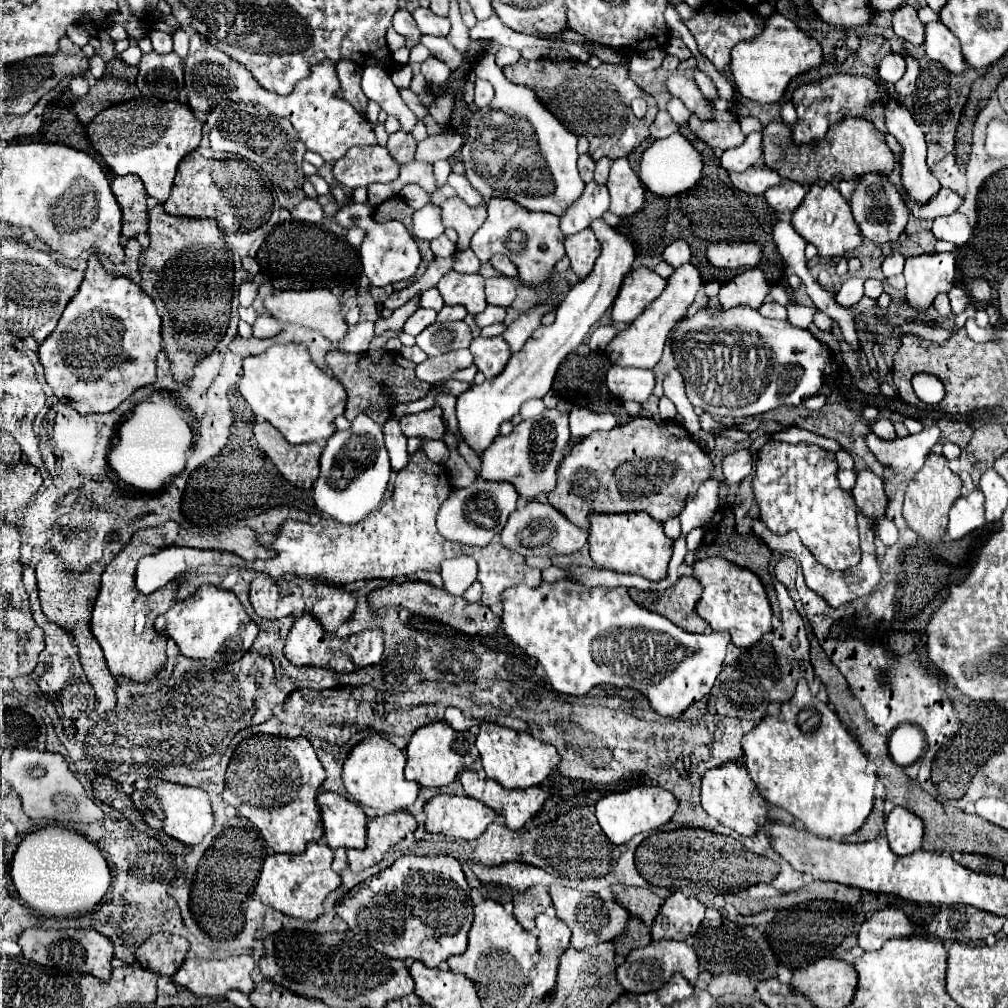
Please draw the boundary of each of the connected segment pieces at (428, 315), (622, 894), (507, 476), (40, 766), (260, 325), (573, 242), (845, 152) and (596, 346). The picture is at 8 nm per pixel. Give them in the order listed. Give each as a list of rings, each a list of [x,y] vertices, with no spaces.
[[[419,308],[403,326],[403,330],[411,336],[417,336],[421,330],[425,330],[427,326],[431,326],[437,318],[437,312],[435,310],[427,310],[427,308]]]
[[[617,886],[615,888],[615,900],[629,910],[629,914],[641,918],[647,926],[653,924],[655,916],[661,908],[661,898],[653,894],[647,888],[635,888],[635,886]]]
[[[555,408],[547,410],[537,420],[523,420],[507,436],[497,436],[495,442],[483,452],[481,478],[489,482],[509,482],[515,486],[523,500],[533,500],[537,496],[547,496],[555,490],[555,472],[565,458],[565,448],[569,444],[569,422],[567,414]]]
[[[17,750],[3,770],[5,782],[21,796],[23,810],[29,818],[47,818],[59,822],[97,822],[103,820],[103,810],[85,794],[81,782],[69,770],[69,764],[61,754],[39,752],[39,750]]]
[[[267,314],[259,316],[259,318],[255,320],[255,324],[253,324],[253,336],[255,336],[255,338],[273,338],[273,336],[277,336],[281,330],[283,330],[283,324],[281,324],[279,320],[267,316]]]
[[[587,228],[579,234],[565,238],[565,252],[571,260],[571,270],[579,276],[579,280],[583,280],[593,270],[593,264],[601,252],[601,244],[591,228]]]
[[[845,118],[841,124],[833,124],[827,138],[813,142],[813,146],[795,146],[791,142],[791,128],[783,122],[769,122],[763,128],[763,160],[781,178],[801,184],[859,180],[869,172],[889,176],[895,168],[895,154],[885,146],[885,134],[865,118]]]
[[[601,326],[601,328],[597,328],[590,336],[589,348],[593,352],[603,352],[613,336],[615,336],[615,330],[611,326]]]

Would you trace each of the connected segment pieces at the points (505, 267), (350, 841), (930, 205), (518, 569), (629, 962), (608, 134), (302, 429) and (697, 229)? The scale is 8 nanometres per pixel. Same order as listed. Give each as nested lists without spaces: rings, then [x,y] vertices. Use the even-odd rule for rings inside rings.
[[[495,254],[495,256],[491,258],[491,264],[493,264],[493,268],[497,268],[503,276],[511,276],[511,278],[517,278],[517,276],[519,276],[517,266],[515,266],[505,254]]]
[[[321,792],[317,796],[321,806],[325,838],[329,848],[363,848],[367,840],[367,816],[359,804],[341,794]]]
[[[897,188],[897,190],[901,194],[901,198],[905,200],[905,204],[909,206],[909,212],[915,218],[921,218],[921,220],[935,220],[937,216],[947,216],[947,214],[955,212],[963,204],[963,200],[955,192],[951,192],[951,190],[939,190],[939,194],[935,194],[935,198],[931,198],[931,202],[927,202],[923,206],[923,210],[919,210],[919,202],[915,202],[907,194],[907,190],[903,190],[903,188]]]
[[[495,536],[491,540],[491,544],[487,544],[485,548],[469,548],[469,546],[461,546],[461,544],[447,544],[447,548],[453,548],[457,556],[461,554],[469,554],[477,560],[479,564],[479,582],[483,584],[483,604],[489,606],[493,612],[501,612],[501,590],[503,588],[511,588],[511,586],[517,586],[517,584],[529,584],[529,586],[539,586],[543,580],[541,580],[541,572],[539,570],[533,570],[525,564],[525,558],[521,554],[515,554],[515,552],[509,552],[499,536]]]
[[[663,940],[663,942],[651,942],[645,948],[633,950],[625,962],[617,968],[617,982],[625,988],[625,992],[653,992],[659,990],[669,978],[679,972],[683,978],[687,978],[691,984],[695,984],[697,974],[699,974],[699,960],[693,948],[689,948],[685,942],[675,942],[675,940]]]
[[[519,58],[515,64],[505,66],[503,74],[509,82],[531,88],[539,102],[543,102],[543,106],[557,120],[561,120],[569,132],[585,136],[591,144],[589,154],[593,160],[603,156],[617,160],[631,154],[649,136],[649,126],[657,114],[655,98],[645,92],[645,100],[649,104],[647,114],[643,118],[633,116],[631,100],[643,96],[643,90],[631,80],[629,72],[617,64],[601,64],[599,68],[591,68],[579,60],[553,62],[549,58]]]
[[[273,344],[263,354],[245,358],[239,392],[253,414],[281,430],[289,444],[325,442],[335,432],[333,420],[345,412],[347,402],[345,388],[333,376],[319,370],[301,344]]]
[[[683,126],[679,132],[683,136],[687,136],[693,142],[693,146],[697,146],[697,150],[701,152],[703,162],[705,162],[703,178],[695,186],[695,192],[687,192],[679,198],[669,198],[669,200],[647,194],[647,202],[643,204],[643,208],[633,216],[623,218],[623,222],[619,224],[619,230],[623,230],[623,234],[633,242],[637,254],[643,254],[643,256],[661,254],[673,240],[681,238],[689,244],[693,254],[699,254],[699,260],[693,260],[693,264],[697,268],[709,266],[705,250],[711,242],[721,242],[721,240],[723,242],[741,242],[741,240],[749,240],[753,236],[753,240],[757,244],[761,244],[761,248],[763,248],[763,260],[761,260],[759,268],[767,272],[769,282],[779,282],[783,278],[785,266],[783,266],[783,258],[779,258],[779,254],[775,250],[775,242],[771,236],[771,226],[777,220],[773,210],[767,206],[763,196],[749,196],[749,194],[743,194],[741,190],[735,190],[735,186],[729,180],[727,170],[723,170],[719,166],[719,158],[687,126]],[[759,220],[761,220],[761,226],[759,226],[761,230],[755,228],[755,224]]]

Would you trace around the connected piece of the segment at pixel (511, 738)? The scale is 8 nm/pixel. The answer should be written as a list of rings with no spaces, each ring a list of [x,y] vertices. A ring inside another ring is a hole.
[[[483,722],[477,734],[477,750],[483,760],[483,770],[487,778],[499,782],[503,788],[529,788],[539,786],[551,770],[559,764],[559,754],[555,746],[535,740],[529,732],[515,732],[493,722]]]

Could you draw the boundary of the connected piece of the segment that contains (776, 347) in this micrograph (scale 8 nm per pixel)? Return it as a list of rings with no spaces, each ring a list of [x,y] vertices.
[[[705,308],[701,312],[697,312],[693,318],[685,318],[681,322],[677,322],[677,326],[673,328],[673,340],[669,340],[671,344],[675,342],[675,348],[673,348],[673,354],[675,354],[675,360],[677,360],[677,368],[681,370],[683,378],[685,378],[685,386],[687,386],[687,396],[691,400],[693,406],[699,406],[703,408],[705,412],[709,412],[711,416],[717,416],[717,418],[745,418],[745,416],[757,416],[757,414],[763,414],[763,412],[769,412],[769,410],[775,410],[779,406],[797,406],[801,400],[809,398],[809,396],[815,396],[821,386],[825,384],[825,380],[833,380],[833,382],[839,382],[841,380],[841,364],[839,360],[835,358],[835,354],[829,350],[827,344],[823,344],[819,338],[813,336],[813,332],[809,332],[807,328],[799,328],[799,326],[793,326],[789,324],[787,320],[769,320],[765,316],[761,316],[757,310],[751,310],[751,308],[733,308],[733,310],[711,310],[711,308]]]

